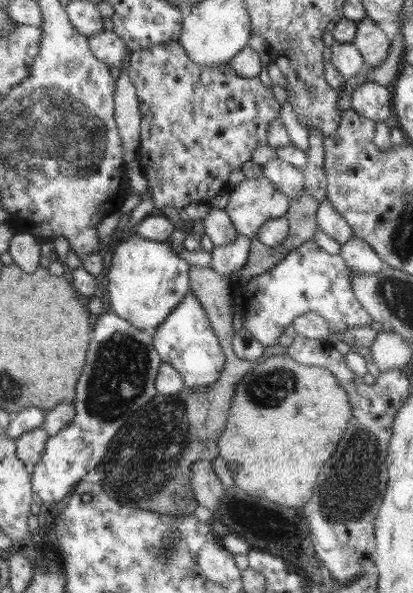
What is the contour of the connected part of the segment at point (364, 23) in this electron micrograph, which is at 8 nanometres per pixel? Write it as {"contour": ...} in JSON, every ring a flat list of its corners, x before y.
{"contour":[[366,17,357,23,356,36,353,45,365,60,365,66,376,67,389,54,391,44,385,32,378,24]]}

